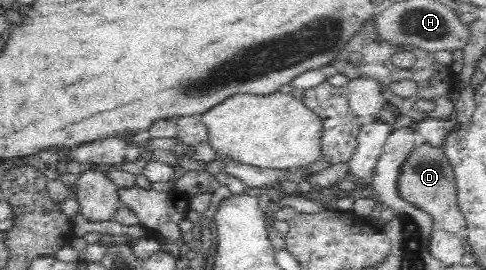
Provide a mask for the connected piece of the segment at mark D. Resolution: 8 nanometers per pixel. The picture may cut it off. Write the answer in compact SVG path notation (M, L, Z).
M427 143L416 147L406 163L403 163L398 183L399 196L427 212L433 218L435 229L464 234L466 219L458 207L455 175L444 155L443 147L430 147Z

